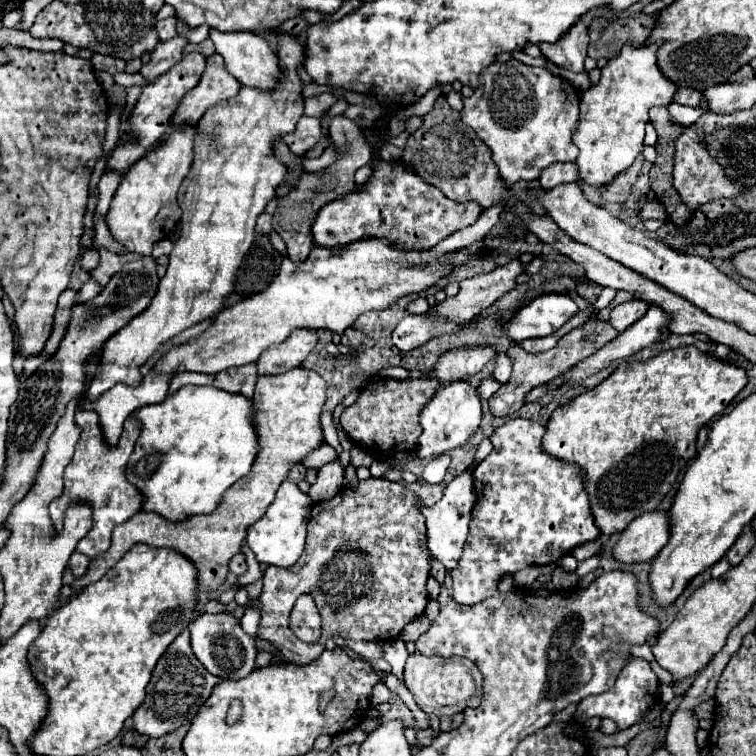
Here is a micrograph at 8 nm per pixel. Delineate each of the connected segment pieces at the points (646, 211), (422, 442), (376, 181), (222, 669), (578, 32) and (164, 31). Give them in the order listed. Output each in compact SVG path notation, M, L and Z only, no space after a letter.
M654 198L653 200L647 202L642 210L639 212L642 221L646 220L660 220L664 221L667 219L667 214L664 206Z
M464 380L442 384L420 412L420 424L424 432L420 434L416 454L420 458L430 458L430 456L440 456L446 450L462 446L476 432L476 428L480 426L480 420L482 420L480 398L474 386L470 386Z
M374 160L372 178L358 194L346 194L326 204L312 226L314 242L318 246L346 246L362 238L388 238L400 250L434 248L460 228L474 224L482 208L474 202L454 202L438 188L426 184L418 174L406 172L398 162Z
M228 612L202 614L194 622L190 622L188 628L190 628L192 652L196 654L196 658L204 664L204 668L210 674L218 676L220 680L224 680L224 678L240 680L254 670L254 658L258 654L258 650L254 646L254 638L244 634L244 630L240 628L240 622L232 614L228 614Z
M582 22L574 24L574 28L570 28L570 32L556 44L540 44L542 54L550 62L572 72L584 70L582 62L586 58L586 48L588 48L588 28Z
M166 18L156 24L156 30L160 34L160 40L170 40L176 36L176 18Z

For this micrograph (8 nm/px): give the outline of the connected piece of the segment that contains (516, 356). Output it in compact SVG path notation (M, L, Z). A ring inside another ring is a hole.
M590 320L574 330L570 330L564 338L560 338L560 342L542 354L530 354L520 346L510 348L506 354L512 358L512 376L510 382L504 384L492 398L490 398L490 412L494 416L512 416L516 414L526 400L526 394L530 390L534 390L536 386L542 386L546 382L550 382L552 378L564 374L566 370L570 370L574 364L578 364L580 360L592 356L596 350L600 350L604 344L608 344L610 340L614 340L614 336L618 336L618 332L610 326L610 322L600 322L600 320Z

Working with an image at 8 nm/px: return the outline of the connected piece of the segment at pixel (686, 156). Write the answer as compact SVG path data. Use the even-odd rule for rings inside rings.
M704 112L696 124L688 126L688 128L680 134L680 138L678 138L678 142L676 142L676 154L674 154L674 188L676 188L678 194L682 196L682 202L684 202L688 208L692 208L692 210L696 210L698 206L702 206L702 204L714 200L716 196L734 198L734 196L738 196L738 194L744 192L742 188L738 188L734 182L730 182L730 180L724 176L722 168L716 164L714 158L710 158L710 154L704 150L704 144L700 142L700 132L708 134L708 132L712 132L712 128L720 130L720 128L726 126L726 124L728 124L728 122L726 122L724 116L714 116L712 112Z

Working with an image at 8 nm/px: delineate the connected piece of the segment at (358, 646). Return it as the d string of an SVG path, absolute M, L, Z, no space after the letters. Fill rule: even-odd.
M348 642L348 648L352 648L354 652L362 654L366 658L372 658L372 660L382 658L382 644L380 642Z

